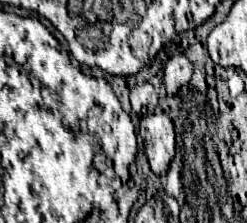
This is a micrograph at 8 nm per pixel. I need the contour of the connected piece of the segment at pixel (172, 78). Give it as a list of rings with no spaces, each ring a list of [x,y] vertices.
[[[183,54],[171,56],[169,62],[165,64],[165,76],[163,76],[167,94],[175,94],[183,84],[187,84],[191,80],[193,70],[193,64]]]

